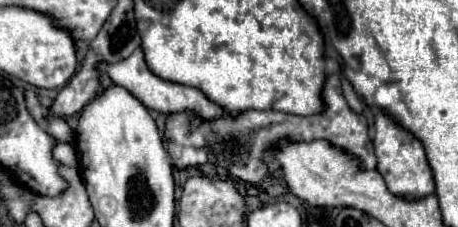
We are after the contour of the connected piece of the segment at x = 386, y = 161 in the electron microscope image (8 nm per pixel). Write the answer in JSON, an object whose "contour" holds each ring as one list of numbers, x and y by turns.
{"contour":[[380,112,376,116,376,124,374,126,376,126,376,132,374,132,374,150,376,150,376,158,378,158,376,170,386,180,388,190,394,196,406,198,406,200,418,200,418,198,434,194,434,180,432,180,430,166,426,162,426,154,424,154,422,144,418,142,418,138,414,138,408,130,402,130,384,112]]}

